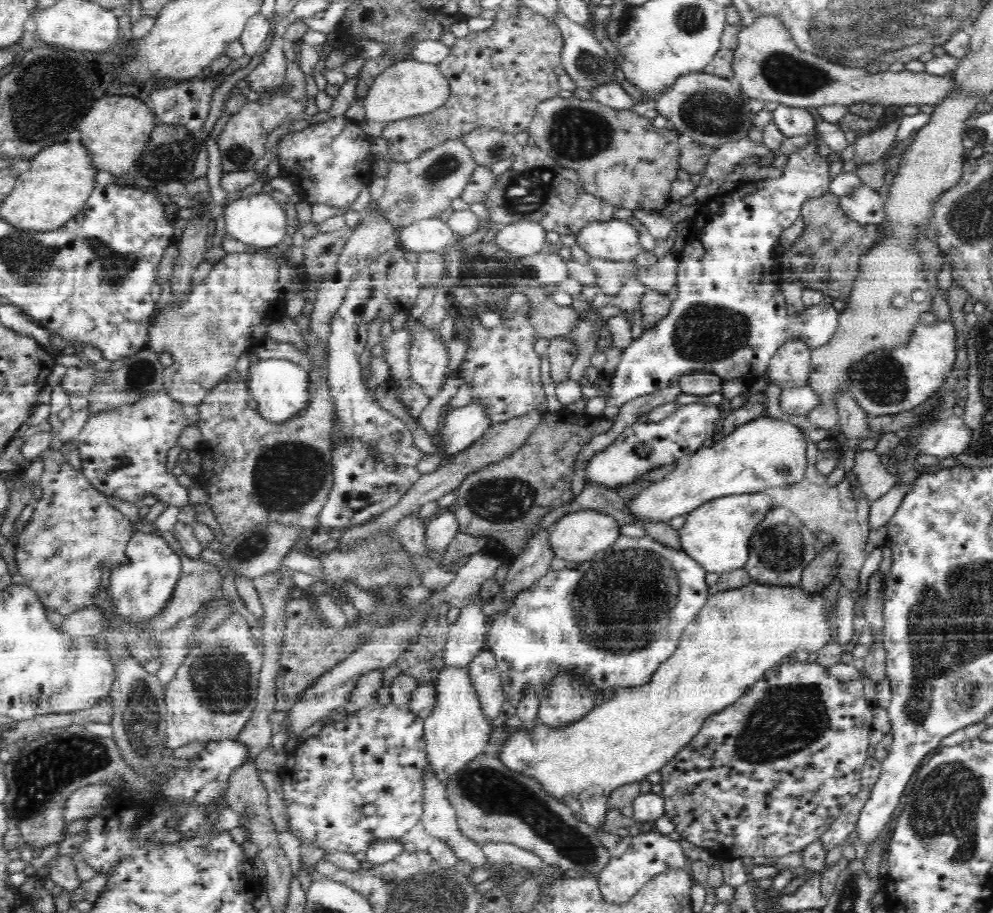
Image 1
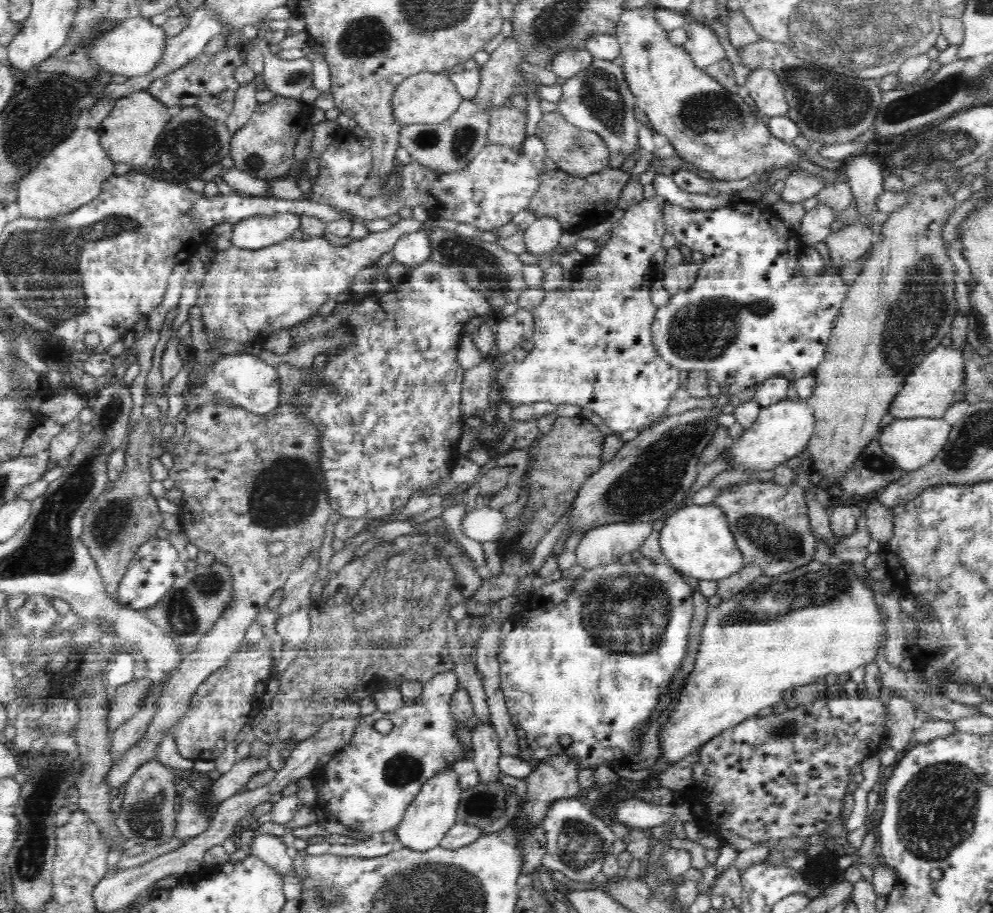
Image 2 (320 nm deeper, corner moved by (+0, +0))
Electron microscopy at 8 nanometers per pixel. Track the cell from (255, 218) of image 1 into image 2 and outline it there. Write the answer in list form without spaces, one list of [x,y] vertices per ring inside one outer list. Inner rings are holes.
[[[290,212],[248,216],[233,224],[230,240],[236,248],[266,248],[289,239],[296,228],[300,228],[300,217]]]

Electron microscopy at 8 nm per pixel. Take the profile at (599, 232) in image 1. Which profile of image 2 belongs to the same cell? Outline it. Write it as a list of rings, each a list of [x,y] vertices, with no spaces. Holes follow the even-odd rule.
[[[655,196],[651,199],[644,199],[644,202],[638,202],[638,204],[632,205],[630,210],[626,211],[626,216],[622,220],[619,220],[618,223],[620,223],[620,226],[614,230],[614,234],[611,234],[612,238],[608,240],[608,244],[602,247],[602,252],[596,253],[598,258],[594,258],[594,264],[582,266],[582,270],[574,271],[574,275],[570,279],[571,282],[566,286],[565,290],[555,289],[553,291],[546,291],[541,303],[532,310],[534,332],[530,340],[534,343],[534,352],[528,354],[528,358],[524,362],[513,361],[512,364],[504,363],[504,366],[500,366],[500,372],[496,376],[496,382],[502,388],[502,394],[510,402],[508,405],[514,405],[514,408],[516,408],[521,404],[534,404],[544,401],[551,402],[553,405],[576,404],[576,406],[580,406],[582,409],[588,408],[594,414],[598,414],[603,420],[603,424],[606,424],[614,433],[626,432],[626,430],[638,430],[642,426],[651,424],[668,408],[668,404],[672,402],[676,390],[681,386],[678,381],[679,371],[672,367],[672,365],[664,362],[664,359],[660,358],[660,356],[657,356],[656,349],[652,344],[652,320],[658,307],[652,303],[649,291],[651,283],[650,256],[657,250],[660,250],[661,243],[667,239],[665,234],[666,224],[663,223],[662,213],[666,204],[668,202],[664,197]]]

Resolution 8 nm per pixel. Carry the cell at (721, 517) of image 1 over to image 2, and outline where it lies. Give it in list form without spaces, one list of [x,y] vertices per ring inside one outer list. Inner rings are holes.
[[[712,503],[705,506],[692,504],[674,512],[660,530],[660,547],[663,556],[675,571],[699,580],[720,580],[742,570],[745,566],[742,552],[738,549],[732,530],[728,526],[728,517]]]

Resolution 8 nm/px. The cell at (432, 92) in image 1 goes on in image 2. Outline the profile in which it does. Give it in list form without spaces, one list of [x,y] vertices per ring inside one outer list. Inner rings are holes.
[[[420,72],[406,78],[404,82],[400,82],[396,86],[396,92],[392,94],[392,116],[403,126],[408,124],[441,124],[456,112],[463,99],[447,72]]]

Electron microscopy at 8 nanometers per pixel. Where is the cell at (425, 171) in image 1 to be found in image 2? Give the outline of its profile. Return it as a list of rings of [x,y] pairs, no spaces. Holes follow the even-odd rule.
[[[463,99],[456,112],[441,124],[408,124],[399,133],[399,146],[406,148],[411,158],[438,173],[450,174],[464,168],[488,143],[487,133],[491,112],[473,99]]]

